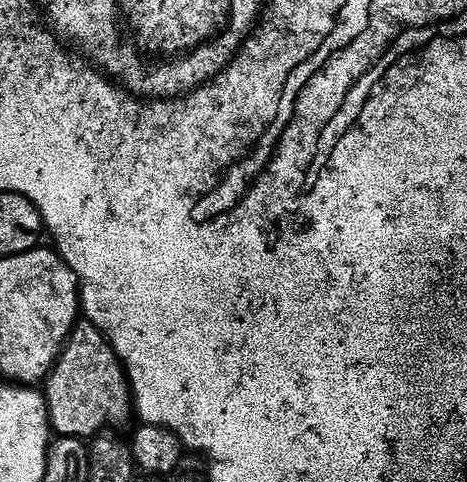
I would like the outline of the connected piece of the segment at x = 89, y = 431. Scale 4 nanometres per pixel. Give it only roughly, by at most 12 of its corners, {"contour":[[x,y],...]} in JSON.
{"contour":[[91,322],[44,393],[51,431],[93,439],[135,413],[125,366]]}

